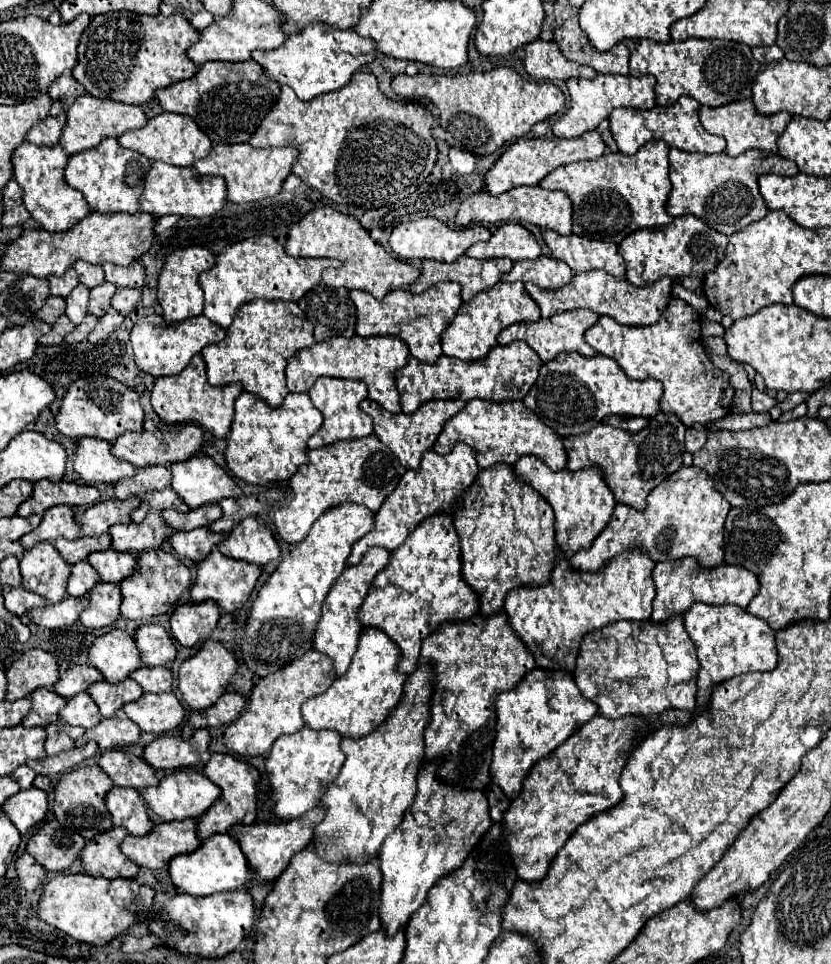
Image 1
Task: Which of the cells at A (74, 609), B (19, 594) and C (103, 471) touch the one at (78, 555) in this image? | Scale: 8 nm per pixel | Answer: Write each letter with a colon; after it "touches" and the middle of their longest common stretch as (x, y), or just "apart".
A: apart
B: apart
C: apart

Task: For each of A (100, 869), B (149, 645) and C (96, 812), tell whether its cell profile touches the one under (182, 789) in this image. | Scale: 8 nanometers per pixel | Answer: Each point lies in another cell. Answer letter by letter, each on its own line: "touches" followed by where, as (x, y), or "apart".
A: apart
B: apart
C: apart

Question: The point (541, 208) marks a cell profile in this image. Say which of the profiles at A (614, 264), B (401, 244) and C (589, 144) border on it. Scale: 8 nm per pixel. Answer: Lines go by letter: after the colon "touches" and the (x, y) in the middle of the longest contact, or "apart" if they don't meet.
A: touches (557, 232)
B: touches (470, 225)
C: touches (509, 189)

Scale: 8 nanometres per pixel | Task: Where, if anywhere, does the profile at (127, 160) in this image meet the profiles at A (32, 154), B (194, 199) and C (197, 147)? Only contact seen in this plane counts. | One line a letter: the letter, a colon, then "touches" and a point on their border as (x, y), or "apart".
A: touches (74, 187)
B: touches (144, 186)
C: touches (133, 150)

